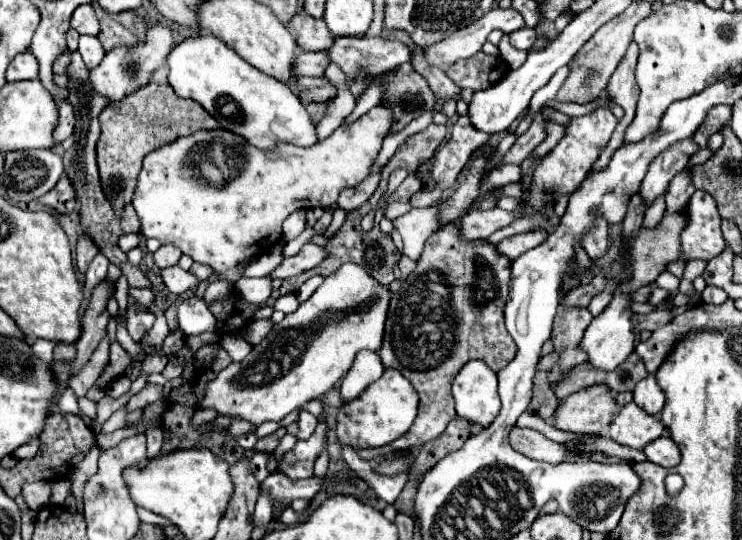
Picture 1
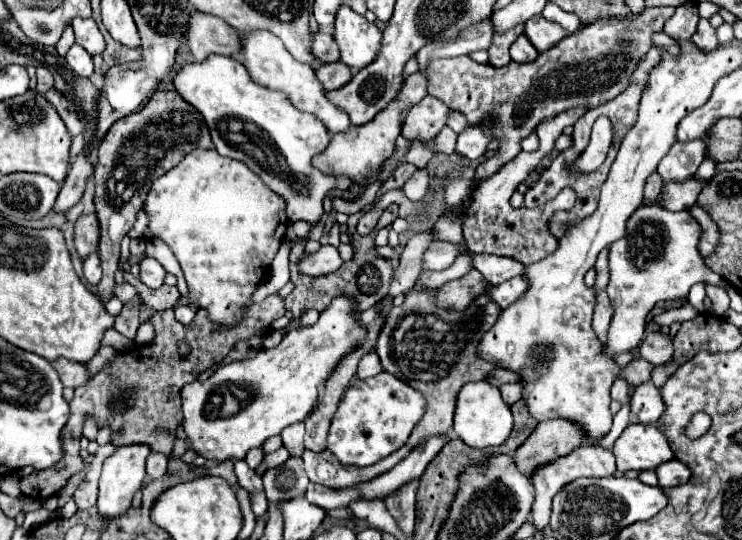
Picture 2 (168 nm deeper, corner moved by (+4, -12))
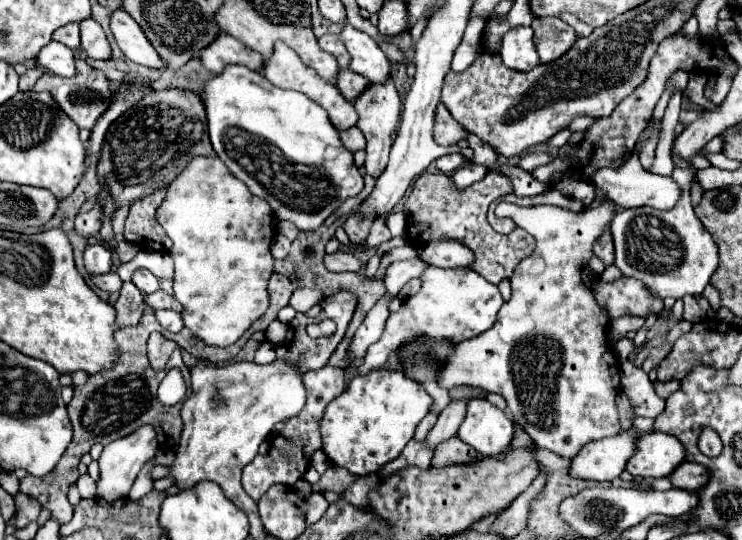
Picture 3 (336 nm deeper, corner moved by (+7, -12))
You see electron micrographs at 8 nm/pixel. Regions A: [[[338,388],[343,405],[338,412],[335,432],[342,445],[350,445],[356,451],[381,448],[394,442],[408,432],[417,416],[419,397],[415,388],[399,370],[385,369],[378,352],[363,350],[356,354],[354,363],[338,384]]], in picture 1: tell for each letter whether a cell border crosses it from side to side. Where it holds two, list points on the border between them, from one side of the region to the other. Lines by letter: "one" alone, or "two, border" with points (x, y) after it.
A: two, border (385, 369), (381, 376), (370, 383), (360, 395), (343, 404)

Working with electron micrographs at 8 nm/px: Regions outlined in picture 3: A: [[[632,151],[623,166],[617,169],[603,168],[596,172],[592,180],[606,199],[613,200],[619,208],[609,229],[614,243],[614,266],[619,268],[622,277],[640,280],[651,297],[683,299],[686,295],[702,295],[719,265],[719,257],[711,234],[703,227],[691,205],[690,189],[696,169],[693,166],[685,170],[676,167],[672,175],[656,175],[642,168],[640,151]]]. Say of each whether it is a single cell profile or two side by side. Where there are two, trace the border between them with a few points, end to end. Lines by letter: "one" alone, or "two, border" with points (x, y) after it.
A: two, border (672, 174), (682, 190), (673, 207), (659, 209), (638, 206), (619, 210)

